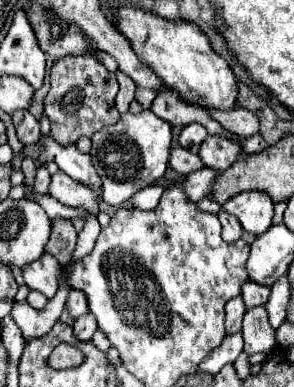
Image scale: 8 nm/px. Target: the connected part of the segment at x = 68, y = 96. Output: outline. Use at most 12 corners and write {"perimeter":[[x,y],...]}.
{"perimeter":[[93,56],[51,68],[45,114],[57,144],[119,120],[119,84]]}

